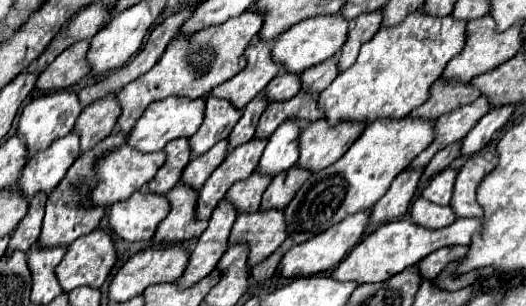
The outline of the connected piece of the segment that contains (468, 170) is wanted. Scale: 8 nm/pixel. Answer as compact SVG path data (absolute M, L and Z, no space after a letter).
M472 156L460 168L456 184L454 184L454 196L450 202L456 216L462 216L462 218L470 218L470 216L482 218L484 216L482 206L476 200L476 190L478 190L480 180L488 176L492 170L494 170L494 164L484 160L482 156Z

